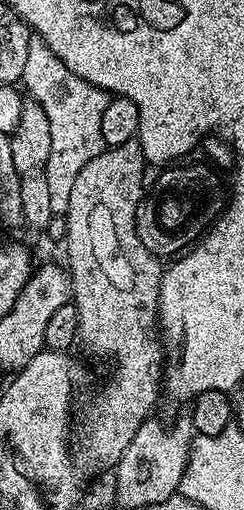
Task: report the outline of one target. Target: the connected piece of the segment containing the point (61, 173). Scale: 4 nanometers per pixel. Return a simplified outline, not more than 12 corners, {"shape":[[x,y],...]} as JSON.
{"shape":[[35,36],[23,81],[50,120],[43,168],[53,215],[106,149],[107,90]]}

